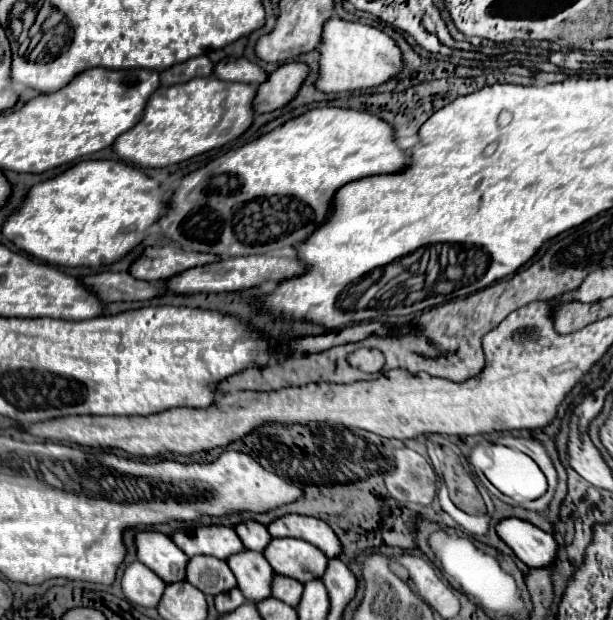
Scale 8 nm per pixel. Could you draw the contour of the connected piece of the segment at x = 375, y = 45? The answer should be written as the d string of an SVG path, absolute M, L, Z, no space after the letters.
M332 17L324 23L322 43L320 43L320 75L316 79L316 89L324 93L340 93L340 91L356 91L368 89L396 77L402 69L402 53L394 39L376 27L344 21Z

